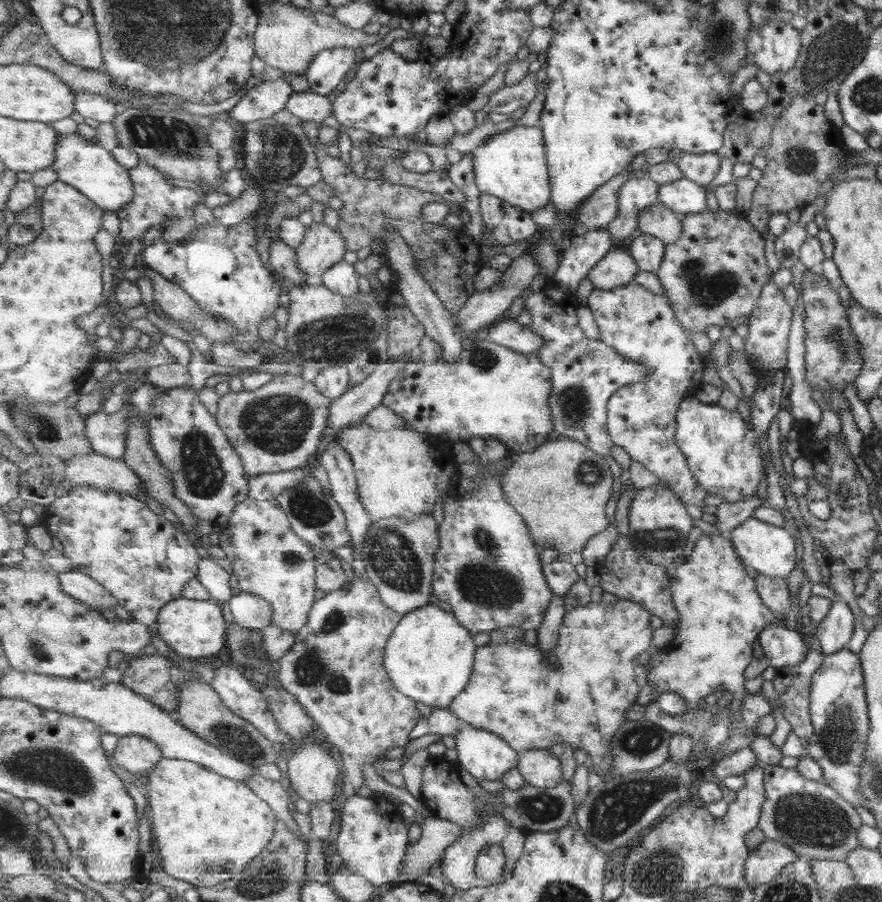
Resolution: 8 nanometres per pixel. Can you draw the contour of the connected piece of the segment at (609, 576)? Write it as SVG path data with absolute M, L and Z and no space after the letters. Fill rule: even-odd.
M620 535L617 542L613 544L613 550L595 567L595 570L600 575L599 585L604 591L618 599L642 604L653 615L659 617L665 626L677 630L681 614L674 602L672 577L667 573L665 566L659 566L656 562L649 561L647 556L637 550L629 535Z

